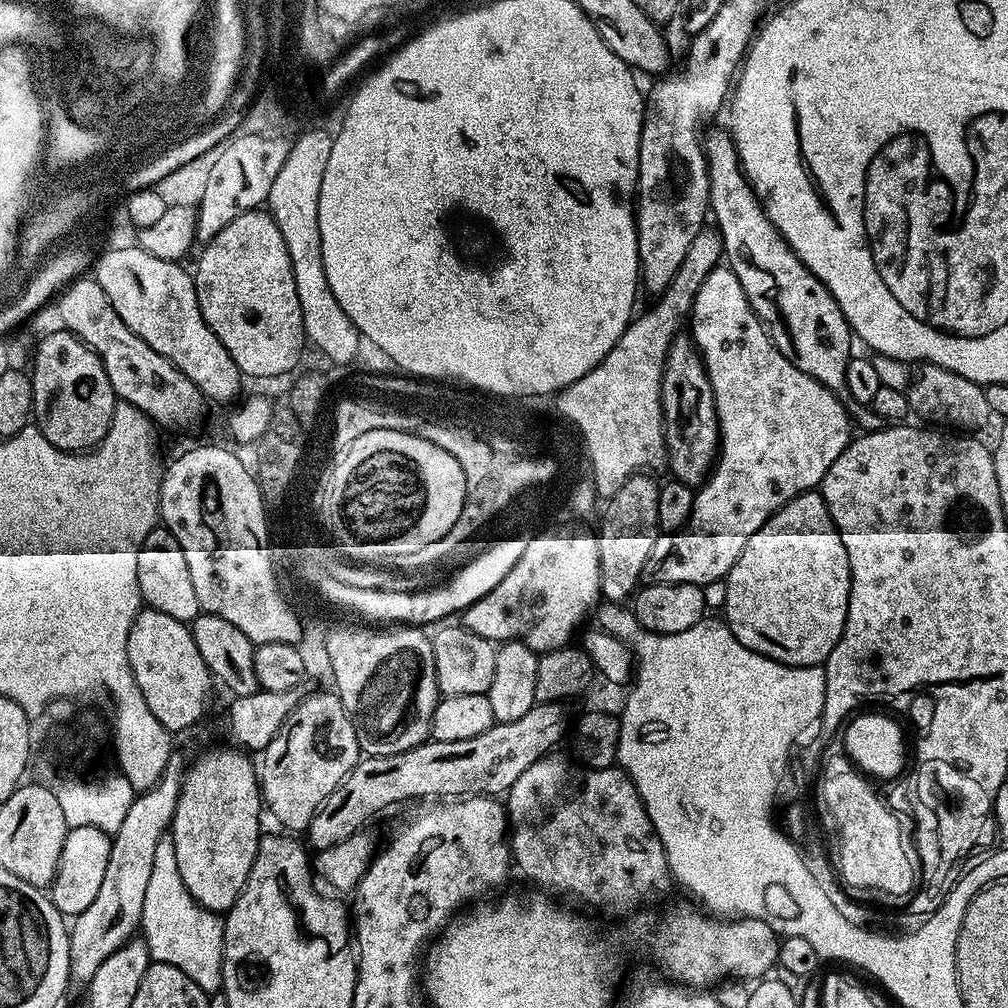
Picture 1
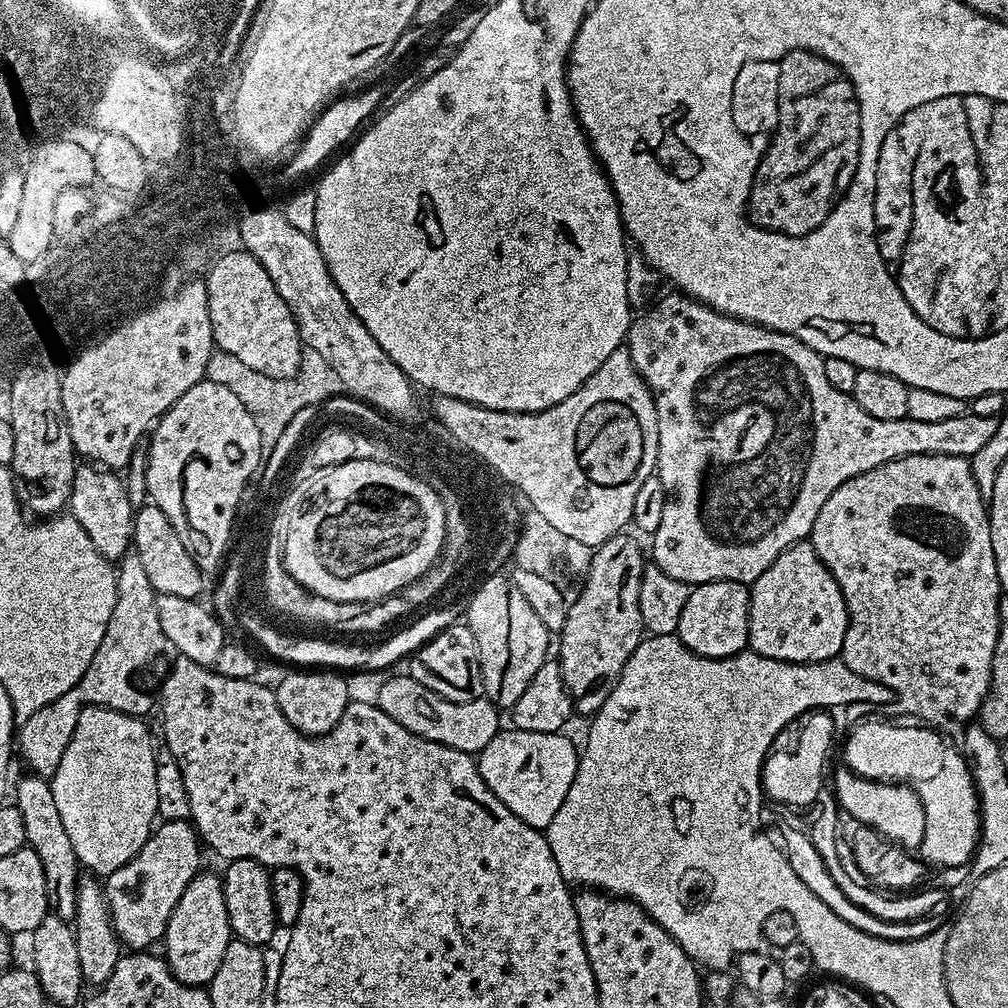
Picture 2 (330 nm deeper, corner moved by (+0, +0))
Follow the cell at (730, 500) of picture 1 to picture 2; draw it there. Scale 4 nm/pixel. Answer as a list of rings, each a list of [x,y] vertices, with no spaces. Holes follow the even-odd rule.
[[[675,294],[676,296],[664,296],[655,301],[647,310],[641,311],[639,315],[633,319],[632,324],[628,327],[626,337],[626,347],[630,358],[634,362],[634,366],[638,370],[638,374],[648,384],[649,390],[656,403],[656,413],[658,414],[658,458],[656,459],[655,475],[659,476],[662,486],[666,490],[666,506],[662,510],[662,522],[658,522],[658,530],[651,533],[652,552],[650,548],[650,556],[654,559],[655,567],[662,569],[666,574],[670,574],[670,578],[678,578],[684,584],[695,586],[697,584],[709,584],[710,582],[722,582],[723,580],[733,580],[745,586],[751,586],[758,578],[758,574],[762,574],[762,570],[766,570],[766,566],[770,566],[770,562],[774,562],[774,558],[778,558],[778,554],[782,554],[790,546],[807,541],[812,534],[814,526],[814,518],[818,518],[818,510],[822,510],[822,506],[826,506],[826,498],[830,498],[830,494],[834,494],[834,490],[838,490],[838,486],[842,486],[842,482],[850,482],[850,478],[858,478],[858,474],[866,474],[870,470],[874,470],[878,466],[882,466],[891,460],[897,460],[903,456],[929,456],[930,454],[950,454],[951,456],[967,456],[972,457],[978,454],[978,450],[982,450],[982,445],[990,439],[994,430],[998,430],[999,416],[991,416],[985,418],[983,414],[974,414],[971,410],[965,411],[962,416],[944,416],[941,420],[883,420],[882,418],[873,418],[872,415],[866,414],[866,410],[862,410],[862,406],[858,406],[858,402],[852,399],[851,395],[842,390],[834,390],[834,386],[830,386],[830,382],[826,382],[826,366],[824,365],[824,357],[820,353],[815,352],[810,346],[806,346],[806,342],[802,342],[798,338],[794,338],[785,332],[775,332],[769,328],[764,328],[761,324],[751,324],[745,320],[739,320],[733,316],[727,316],[721,312],[716,312],[710,305],[701,304],[700,301],[692,299],[690,296],[683,294]]]

